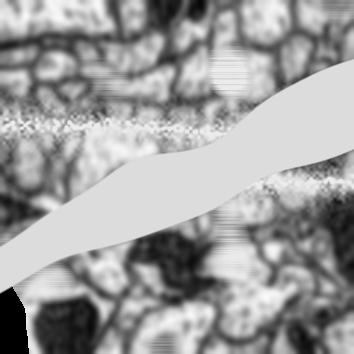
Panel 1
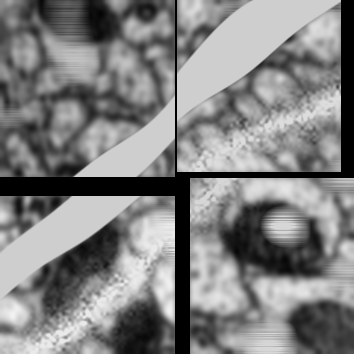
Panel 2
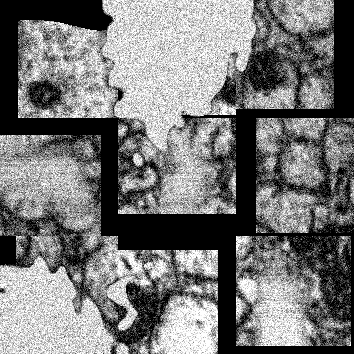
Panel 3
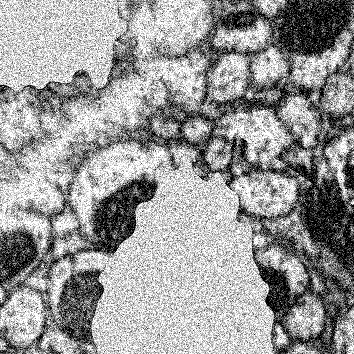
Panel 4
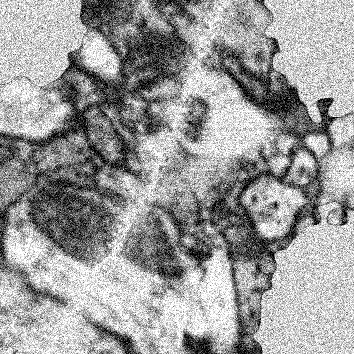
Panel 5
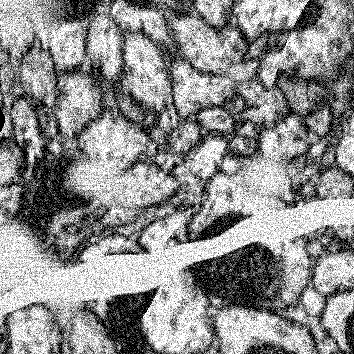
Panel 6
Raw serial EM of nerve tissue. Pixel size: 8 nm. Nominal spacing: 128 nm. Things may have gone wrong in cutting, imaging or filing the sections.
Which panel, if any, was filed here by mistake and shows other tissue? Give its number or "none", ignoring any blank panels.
5

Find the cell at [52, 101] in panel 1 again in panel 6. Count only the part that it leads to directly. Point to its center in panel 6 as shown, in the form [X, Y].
[245, 147]

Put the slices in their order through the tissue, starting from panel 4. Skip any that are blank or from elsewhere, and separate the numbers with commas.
4, 2, 6, 3, 1

